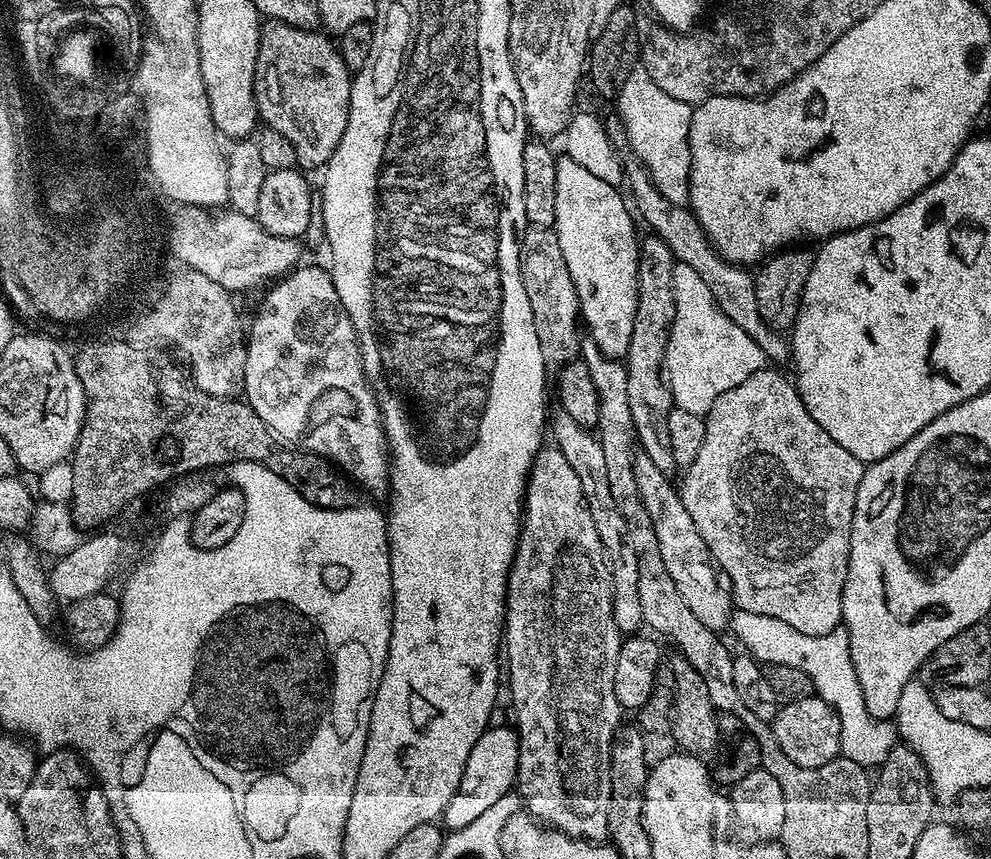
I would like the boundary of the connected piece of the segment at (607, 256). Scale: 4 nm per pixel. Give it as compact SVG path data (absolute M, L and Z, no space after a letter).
M566 154L561 155L557 159L554 174L554 227L558 234L558 246L562 246L562 258L566 258L566 270L570 270L574 290L578 294L583 327L584 324L588 327L587 339L592 340L606 358L623 361L628 355L634 330L634 310L638 310L640 246L636 236L637 221L612 182L596 172L586 170L586 166L574 162Z

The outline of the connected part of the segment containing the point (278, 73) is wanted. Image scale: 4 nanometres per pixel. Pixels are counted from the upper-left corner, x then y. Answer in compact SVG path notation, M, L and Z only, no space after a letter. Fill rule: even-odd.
M268 20L260 29L253 80L259 119L289 140L297 165L304 170L327 165L346 134L350 114L353 73L342 62L339 47L327 38L323 31L290 26L281 20Z

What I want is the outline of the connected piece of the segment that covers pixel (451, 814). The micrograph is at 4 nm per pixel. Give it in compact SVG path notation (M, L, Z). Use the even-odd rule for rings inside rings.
M515 727L485 728L478 742L474 742L470 758L466 758L466 770L462 770L462 782L458 782L458 790L454 798L450 798L443 814L443 827L448 830L459 830L470 826L474 818L482 818L483 812L490 810L490 806L494 806L498 798L509 795L516 784L519 753L520 737L516 735Z

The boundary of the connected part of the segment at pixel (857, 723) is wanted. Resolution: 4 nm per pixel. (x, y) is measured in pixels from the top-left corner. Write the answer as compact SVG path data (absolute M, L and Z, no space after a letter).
M737 611L730 621L731 631L736 631L740 644L747 655L760 661L761 665L781 664L798 666L806 670L816 684L816 695L826 701L840 716L840 755L858 762L862 767L872 770L883 764L886 754L898 742L895 723L877 720L866 710L866 698L862 698L862 686L850 658L850 638L847 628L841 626L830 630L825 636L802 634L778 618L766 614L750 614Z

